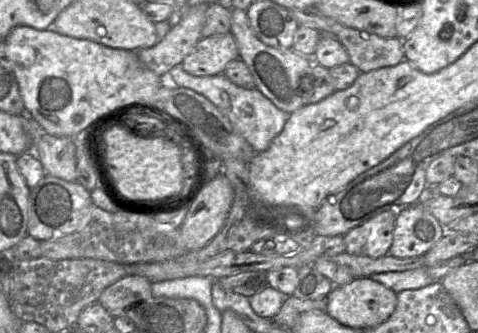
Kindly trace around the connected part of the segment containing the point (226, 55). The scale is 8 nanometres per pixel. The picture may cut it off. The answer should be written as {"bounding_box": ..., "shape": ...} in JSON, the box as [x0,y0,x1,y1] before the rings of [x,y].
{"bounding_box":[181,33,239,76],"shape":[[[230,33],[201,38],[181,63],[193,76],[224,74],[227,65],[239,58],[239,51]]]}

